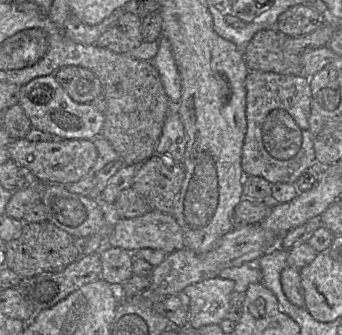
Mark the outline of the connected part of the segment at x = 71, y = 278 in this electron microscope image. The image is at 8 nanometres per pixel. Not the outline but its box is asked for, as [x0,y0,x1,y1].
[17,252,101,312]

